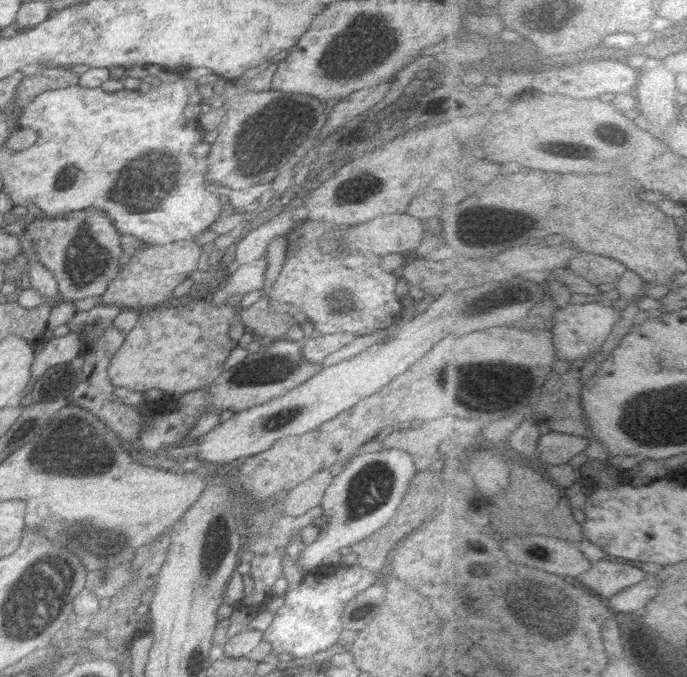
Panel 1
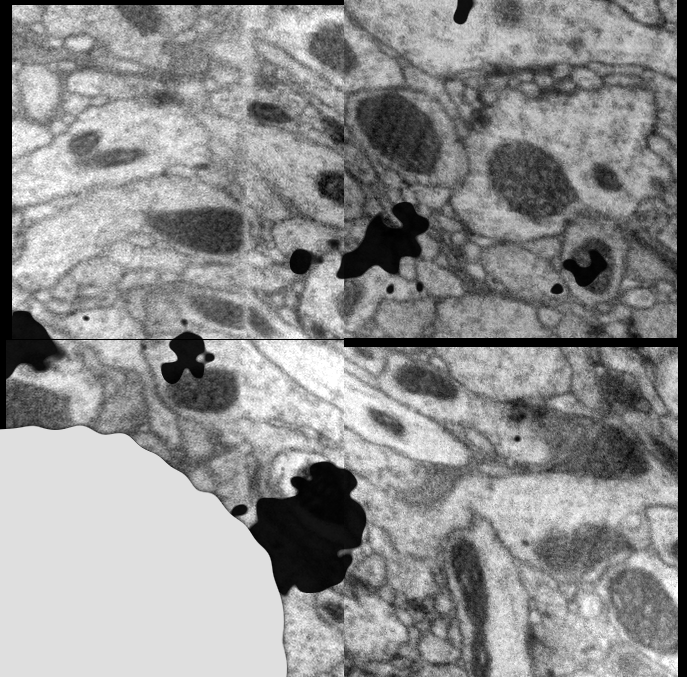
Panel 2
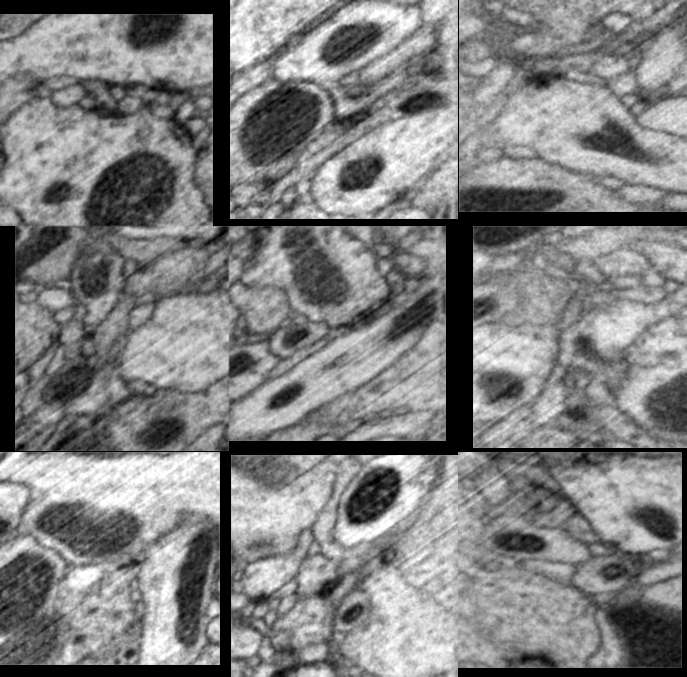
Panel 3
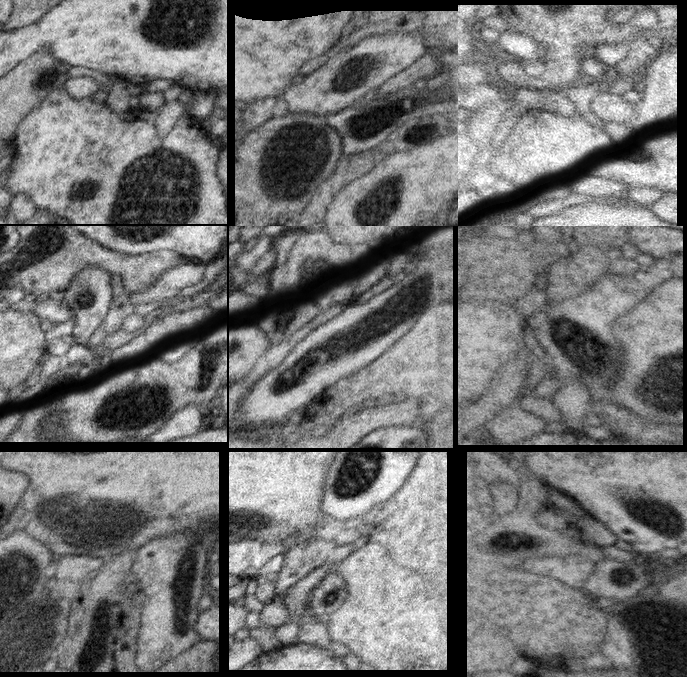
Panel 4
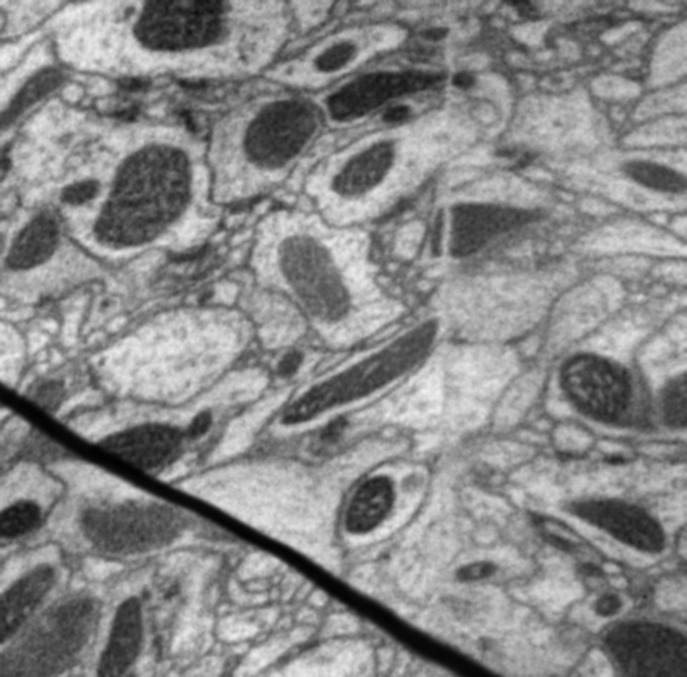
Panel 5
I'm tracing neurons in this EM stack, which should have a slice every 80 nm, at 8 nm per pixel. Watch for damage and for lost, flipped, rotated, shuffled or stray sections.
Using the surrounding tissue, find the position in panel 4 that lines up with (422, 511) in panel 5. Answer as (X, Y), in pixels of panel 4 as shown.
(417, 472)

